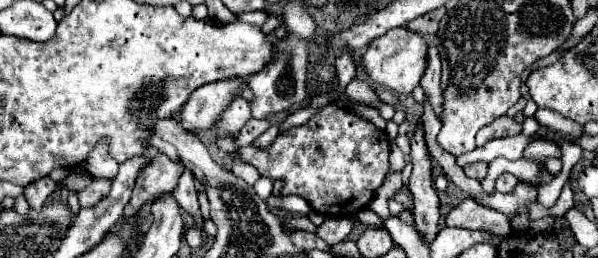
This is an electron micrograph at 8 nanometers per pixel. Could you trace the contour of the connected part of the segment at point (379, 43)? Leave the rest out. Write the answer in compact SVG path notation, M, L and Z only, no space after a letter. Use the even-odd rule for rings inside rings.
M405 27L391 29L383 37L377 37L369 43L361 57L361 67L365 69L365 75L375 81L375 85L391 89L399 95L409 95L419 85L423 69L427 67L427 41L419 33L413 33Z

